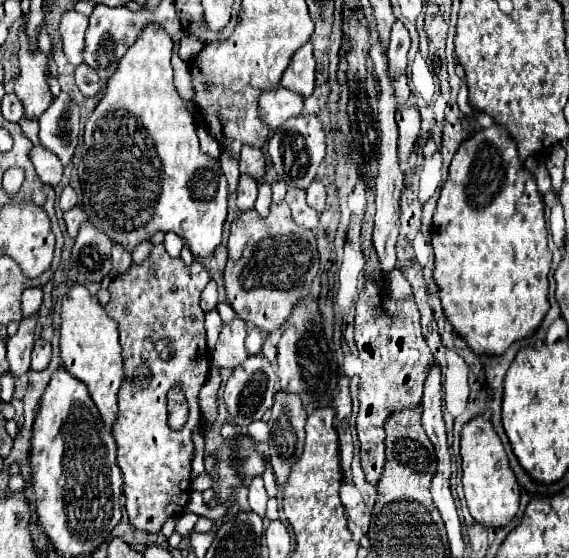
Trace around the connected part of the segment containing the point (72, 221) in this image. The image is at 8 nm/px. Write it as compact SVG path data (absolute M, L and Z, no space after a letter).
M73 207L71 211L67 211L67 213L63 213L63 219L65 219L65 225L67 225L67 233L69 233L69 237L77 237L77 231L79 231L79 225L81 225L81 221L85 219L85 213L79 209L79 207Z

